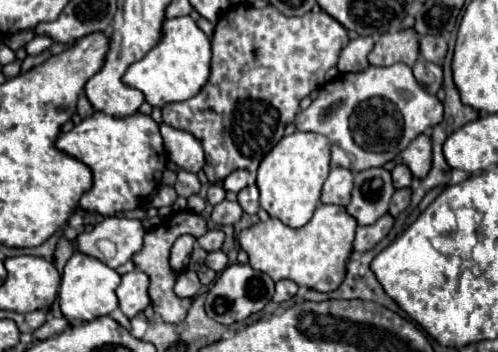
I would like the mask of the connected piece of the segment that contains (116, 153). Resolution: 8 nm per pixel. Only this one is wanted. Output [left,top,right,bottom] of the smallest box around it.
[55,112,169,218]

